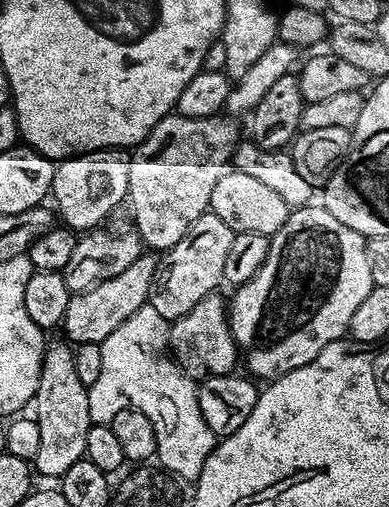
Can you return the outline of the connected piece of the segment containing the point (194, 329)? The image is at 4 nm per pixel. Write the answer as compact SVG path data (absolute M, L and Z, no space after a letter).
M218 295L200 299L188 315L171 324L168 349L173 360L181 365L182 372L191 379L223 377L226 373L234 373L234 364L240 361L240 350L230 330L227 302L221 301Z

